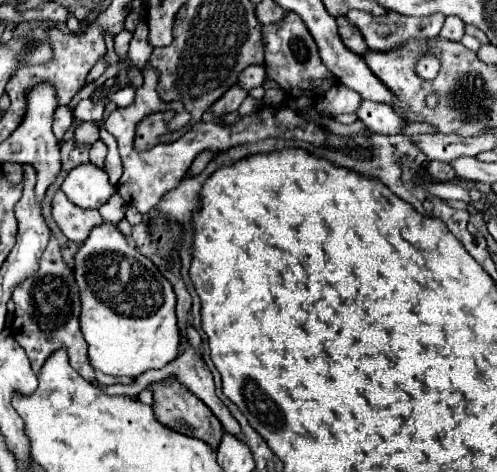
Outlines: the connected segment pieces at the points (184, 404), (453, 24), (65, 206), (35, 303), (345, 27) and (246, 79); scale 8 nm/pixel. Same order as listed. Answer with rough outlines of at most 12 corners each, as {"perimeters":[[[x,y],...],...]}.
{"perimeters":[[[154,382],[156,418],[216,450],[218,418],[180,382]],[[446,16],[440,36],[462,40],[464,22],[458,16]],[[60,190],[52,216],[64,236],[78,244],[102,224],[98,210],[74,206]],[[52,236],[40,268],[12,294],[14,340],[38,374],[66,348],[94,378],[72,270]],[[336,16],[340,38],[362,56],[368,48],[364,38],[346,16]],[[262,64],[248,66],[240,74],[240,86],[252,90],[266,78]]]}

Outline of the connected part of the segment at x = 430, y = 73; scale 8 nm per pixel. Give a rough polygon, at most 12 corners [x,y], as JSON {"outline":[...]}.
{"outline":[[424,56],[416,64],[416,74],[432,80],[440,62]]}

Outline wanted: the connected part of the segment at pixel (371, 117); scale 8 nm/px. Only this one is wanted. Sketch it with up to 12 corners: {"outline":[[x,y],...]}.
{"outline":[[364,100],[358,120],[376,134],[402,134],[402,120],[388,104]]}

